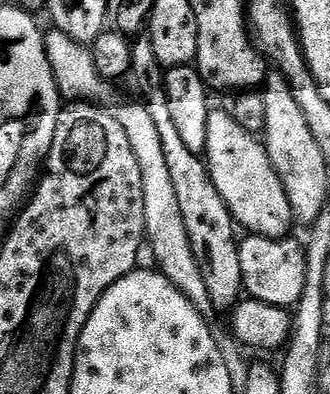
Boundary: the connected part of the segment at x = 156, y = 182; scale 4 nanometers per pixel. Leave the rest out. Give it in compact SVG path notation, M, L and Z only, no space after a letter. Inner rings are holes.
M143 103L125 106L123 113L121 112L121 120L125 135L129 135L133 155L137 155L137 163L141 167L147 224L145 241L149 246L150 256L153 261L155 257L154 264L158 272L165 274L179 288L181 295L185 295L185 299L193 303L198 313L211 315L211 312L216 312L217 306L209 299L203 265L191 240L187 238L181 207L177 207L177 191L173 191L173 179L169 179L169 167L165 164L165 151L161 151L161 135L157 135L157 123L153 123L153 115L149 115L147 106Z

